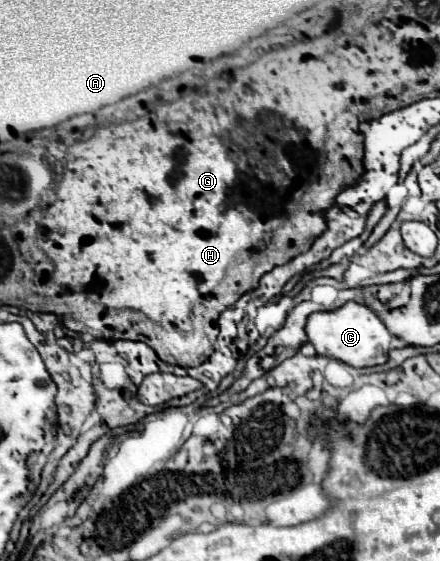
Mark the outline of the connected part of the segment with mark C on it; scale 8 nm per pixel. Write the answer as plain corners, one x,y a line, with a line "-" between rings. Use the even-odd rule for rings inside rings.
347,302
331,312
311,314
307,320
307,336
317,354
337,358
355,368
385,364
389,360
389,344
393,340
393,334
387,330
383,320
371,312
371,308
357,302

